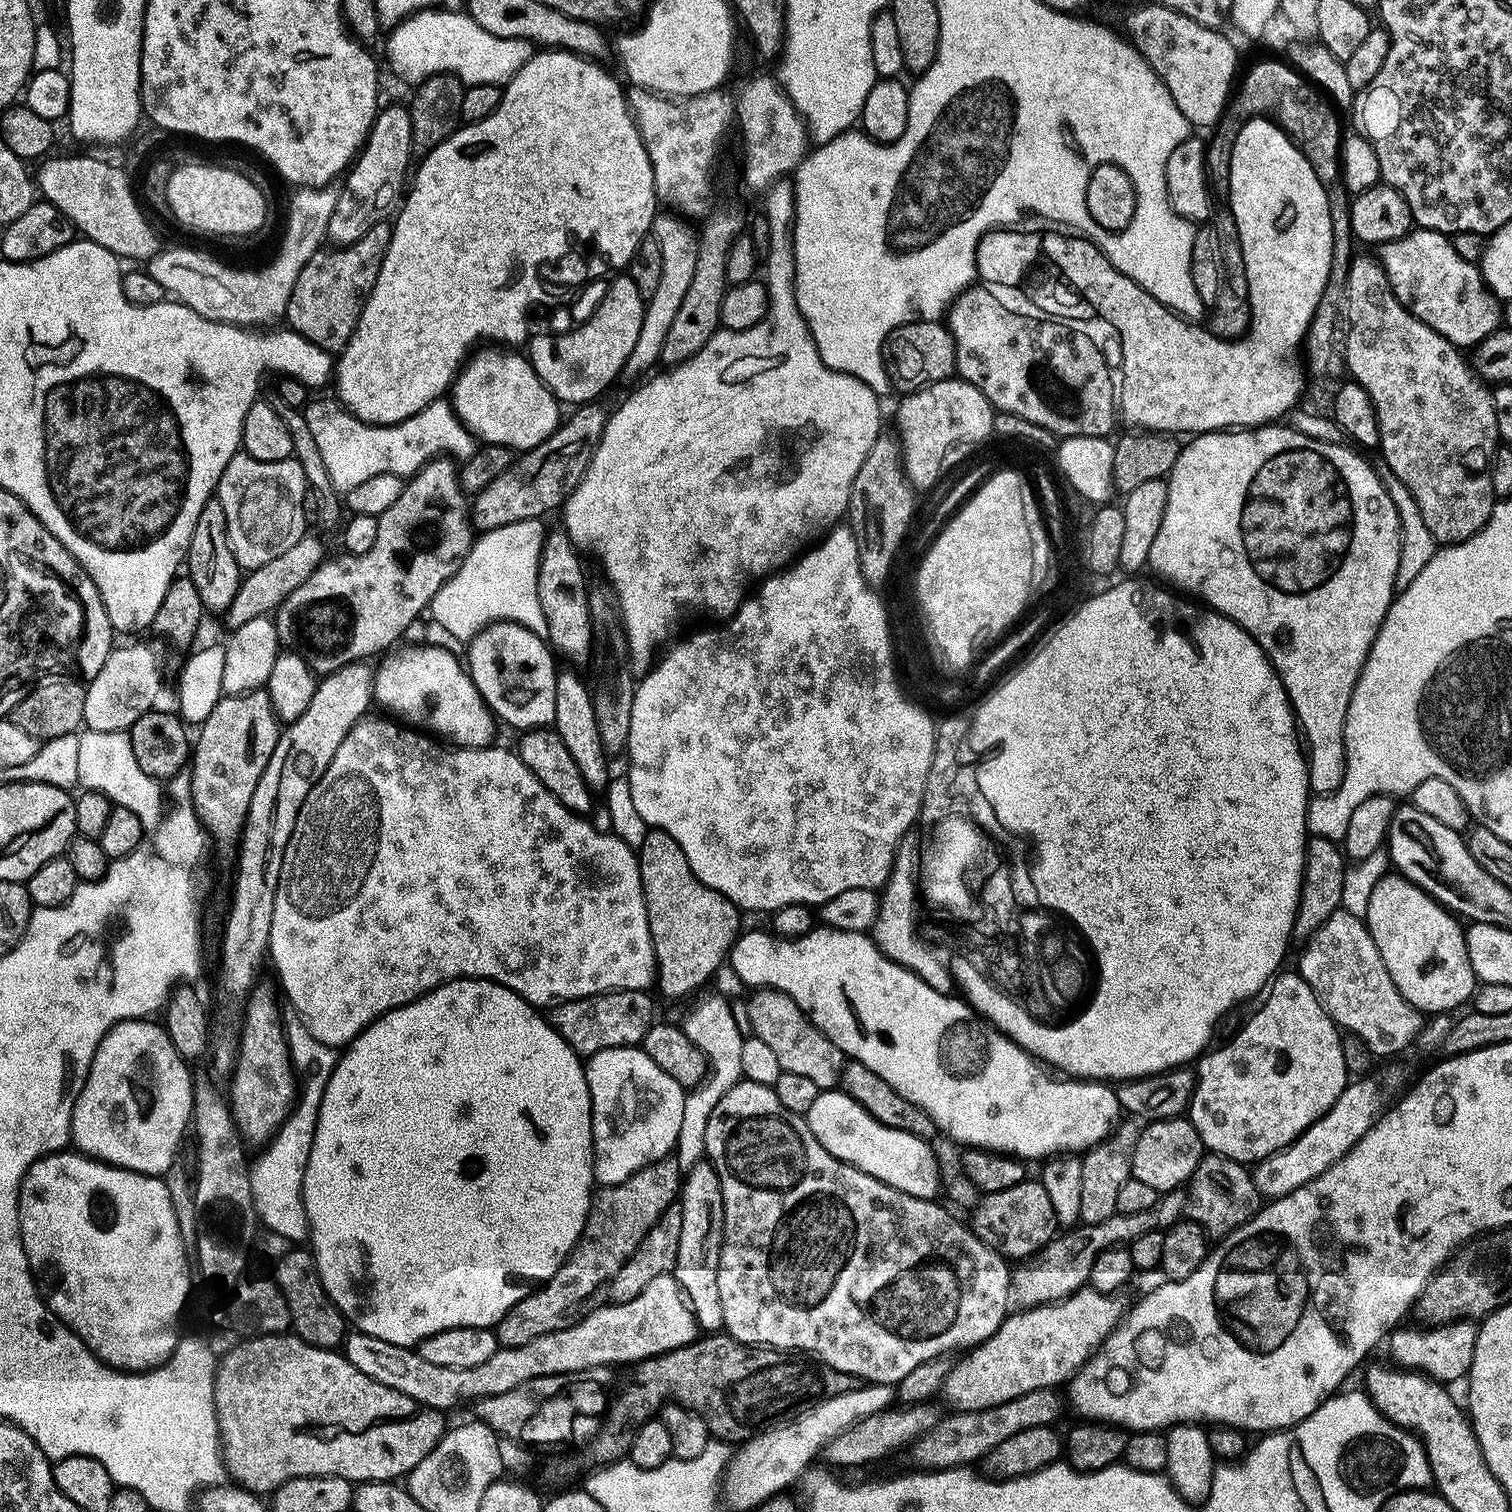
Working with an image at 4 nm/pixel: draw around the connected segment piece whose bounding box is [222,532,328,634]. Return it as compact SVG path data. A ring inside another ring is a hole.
M319 533L306 534L302 542L294 546L289 553L282 554L274 562L249 573L245 577L233 604L223 615L222 620L224 620L224 626L229 631L228 633L234 634L255 618L269 617L279 611L286 598L298 590L325 563L328 554L326 554L326 546L323 541L325 539Z

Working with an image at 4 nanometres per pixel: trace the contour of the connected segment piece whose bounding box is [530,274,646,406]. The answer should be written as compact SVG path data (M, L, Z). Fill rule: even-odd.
M620 274L612 282L613 284L608 288L608 293L601 298L596 313L581 328L576 328L573 332L568 332L565 336L560 337L536 335L531 337L530 349L532 348L532 352L530 351L530 359L534 370L538 374L538 378L542 378L545 386L555 394L561 405L581 406L599 401L600 395L616 379L619 381L623 377L624 367L630 360L634 346L638 344L639 334L642 333L646 301L642 298L642 294L638 294L638 286L634 286L631 276Z

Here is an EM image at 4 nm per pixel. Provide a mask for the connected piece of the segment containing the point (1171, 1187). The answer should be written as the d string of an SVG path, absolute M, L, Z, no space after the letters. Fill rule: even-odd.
M1191 1119L1158 1120L1149 1123L1141 1131L1140 1141L1134 1153L1132 1174L1138 1182L1146 1182L1146 1186L1162 1194L1175 1192L1191 1181L1205 1155L1204 1143Z

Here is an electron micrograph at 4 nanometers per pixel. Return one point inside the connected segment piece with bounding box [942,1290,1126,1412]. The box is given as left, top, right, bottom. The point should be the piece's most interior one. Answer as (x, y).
(1039, 1348)

